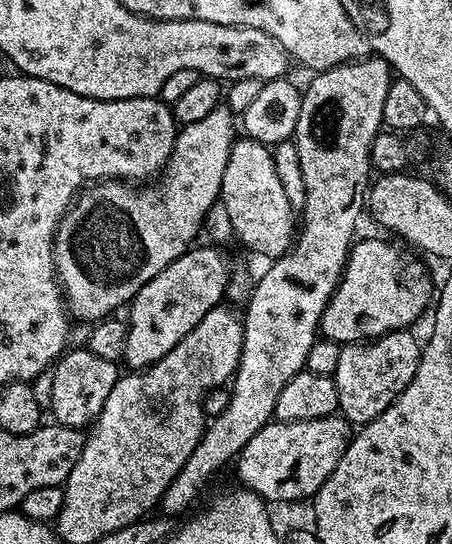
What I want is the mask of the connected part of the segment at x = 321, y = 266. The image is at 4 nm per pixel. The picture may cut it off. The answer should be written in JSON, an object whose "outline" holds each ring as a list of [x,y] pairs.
{"outline":[[[375,55],[365,56],[348,62],[346,65],[335,65],[315,74],[316,77],[303,90],[300,98],[300,114],[294,140],[298,147],[298,163],[302,163],[302,180],[306,182],[306,199],[302,216],[304,230],[299,230],[294,244],[287,253],[275,258],[272,265],[260,277],[257,285],[251,286],[243,310],[244,338],[242,339],[242,355],[236,368],[236,376],[231,378],[229,405],[222,411],[214,423],[205,428],[198,447],[190,451],[190,459],[182,463],[182,471],[174,475],[170,487],[160,499],[159,512],[169,519],[176,519],[179,513],[187,514],[192,504],[200,497],[204,484],[223,467],[224,464],[235,462],[240,453],[262,431],[262,427],[273,420],[278,395],[282,395],[282,387],[294,379],[306,366],[306,355],[310,355],[310,347],[318,340],[320,316],[332,292],[336,290],[344,262],[348,260],[348,251],[354,244],[356,220],[366,209],[366,190],[370,185],[370,143],[384,125],[382,106],[386,103],[386,91],[394,79],[393,70],[388,62]]]}

